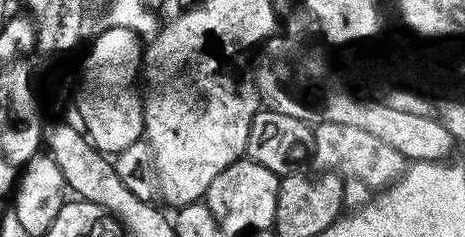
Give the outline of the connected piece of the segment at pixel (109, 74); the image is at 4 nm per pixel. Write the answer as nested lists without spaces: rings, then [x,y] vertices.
[[[113,28],[97,35],[90,43],[91,51],[87,54],[87,63],[81,69],[82,93],[87,93],[87,110],[85,130],[88,138],[108,156],[114,156],[124,151],[131,144],[142,139],[146,127],[145,97],[139,91],[139,73],[143,70],[143,49],[145,43],[135,34],[132,28]]]

